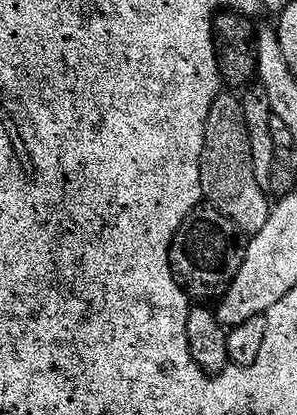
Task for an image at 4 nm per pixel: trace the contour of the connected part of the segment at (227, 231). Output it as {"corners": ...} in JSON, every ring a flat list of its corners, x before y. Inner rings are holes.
{"corners":[[209,204,199,205,184,220,184,224,180,224,172,240,170,267,191,299,218,300,229,290,246,259,247,243,244,238,242,242,241,237,238,225]]}

